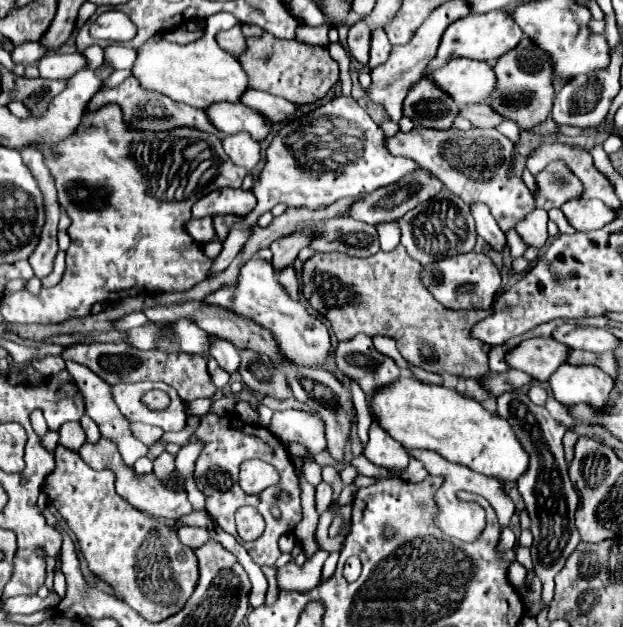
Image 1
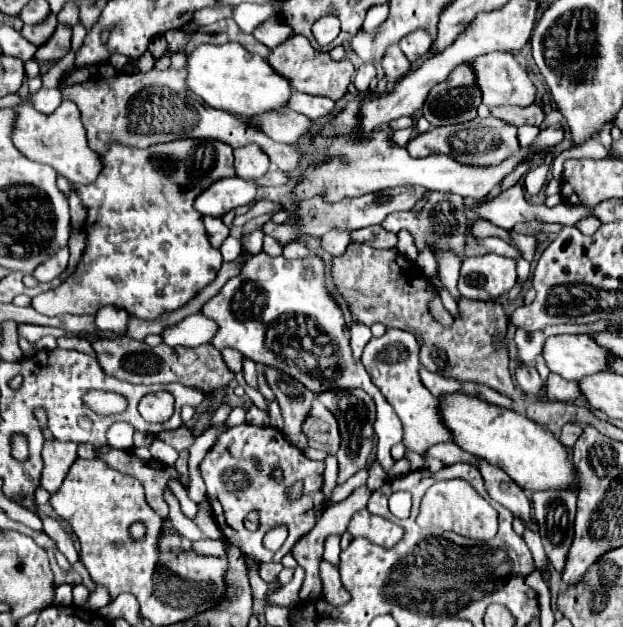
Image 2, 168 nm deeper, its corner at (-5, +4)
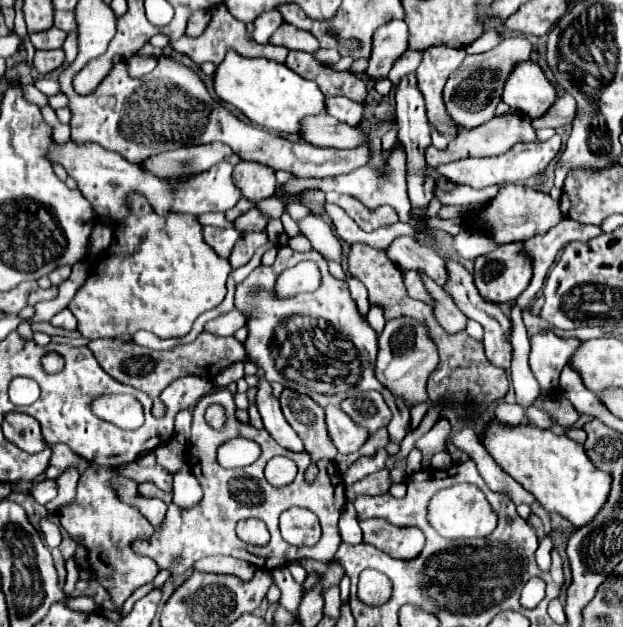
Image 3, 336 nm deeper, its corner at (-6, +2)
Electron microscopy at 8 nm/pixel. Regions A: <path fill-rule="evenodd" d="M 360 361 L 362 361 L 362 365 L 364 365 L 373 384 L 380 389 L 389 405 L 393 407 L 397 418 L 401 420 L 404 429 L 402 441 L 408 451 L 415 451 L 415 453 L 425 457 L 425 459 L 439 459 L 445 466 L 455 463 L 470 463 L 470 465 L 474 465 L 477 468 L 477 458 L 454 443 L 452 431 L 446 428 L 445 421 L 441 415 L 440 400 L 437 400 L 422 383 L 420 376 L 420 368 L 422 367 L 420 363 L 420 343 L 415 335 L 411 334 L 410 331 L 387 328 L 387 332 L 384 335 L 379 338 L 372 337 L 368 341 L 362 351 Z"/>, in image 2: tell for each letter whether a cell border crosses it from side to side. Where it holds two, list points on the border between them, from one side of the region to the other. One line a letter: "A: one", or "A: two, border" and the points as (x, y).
A: two, border (453, 442), (437, 442), (423, 454), (424, 456)

